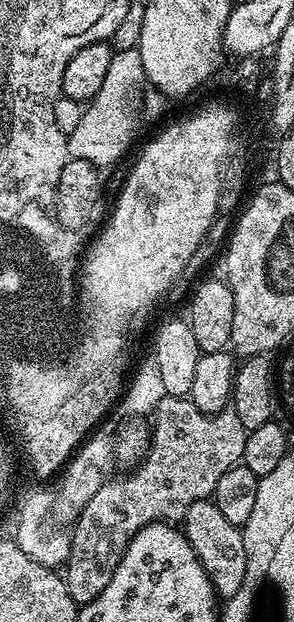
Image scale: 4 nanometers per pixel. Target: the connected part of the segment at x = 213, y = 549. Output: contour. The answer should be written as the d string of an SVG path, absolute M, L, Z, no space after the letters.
M206 498L186 508L182 529L202 568L206 568L217 595L224 600L234 597L246 580L246 544L243 529L230 524L230 520L226 520L226 516L218 512L215 502Z

